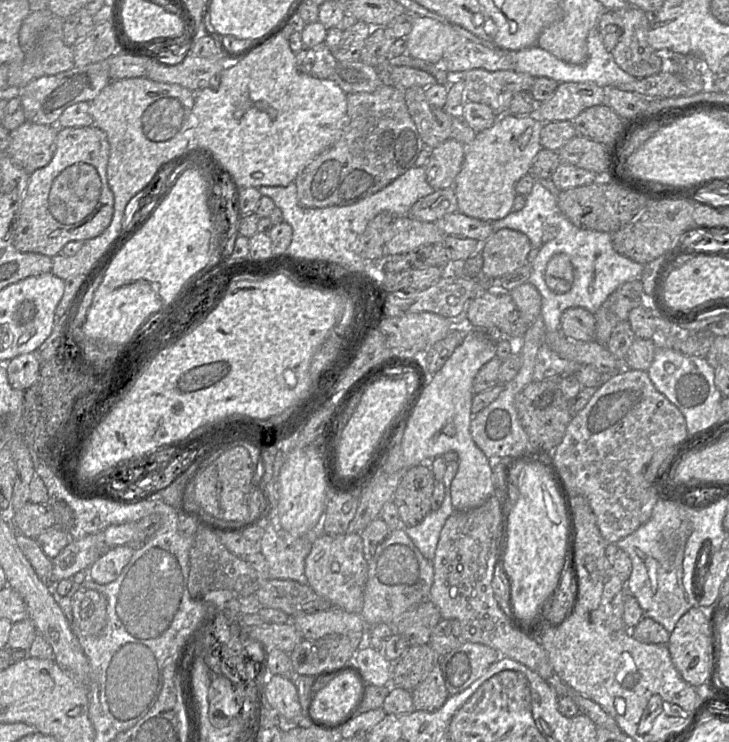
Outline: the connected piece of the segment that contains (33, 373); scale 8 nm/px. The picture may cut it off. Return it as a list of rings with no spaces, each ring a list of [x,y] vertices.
[[[37,350],[21,354],[5,365],[10,385],[20,391],[27,390],[35,383],[41,369]]]

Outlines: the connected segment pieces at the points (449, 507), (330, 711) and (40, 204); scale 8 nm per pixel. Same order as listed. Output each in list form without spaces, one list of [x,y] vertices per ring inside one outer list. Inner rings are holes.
[[[458,462],[447,463],[442,479],[445,496],[441,507],[436,511],[431,511],[420,524],[404,528],[414,545],[429,561],[435,557],[440,533],[446,520],[455,512],[451,500],[451,484],[458,471],[458,466]]]
[[[353,672],[343,673],[316,693],[311,713],[316,719],[337,722],[359,703],[362,694],[359,678]]]
[[[94,125],[58,128],[53,158],[29,176],[14,237],[14,247],[18,251],[52,258],[70,241],[87,241],[102,234],[114,213],[114,196],[107,181],[109,153],[107,135]]]

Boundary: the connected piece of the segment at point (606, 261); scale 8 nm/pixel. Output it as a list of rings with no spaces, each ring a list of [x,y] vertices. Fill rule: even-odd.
[[[537,180],[526,196],[523,209],[511,211],[506,217],[492,222],[493,232],[503,228],[524,233],[529,238],[531,248],[537,249],[528,282],[534,285],[541,295],[541,318],[546,332],[560,330],[561,315],[568,308],[582,307],[595,314],[618,286],[631,279],[639,278],[644,268],[643,264],[619,254],[613,248],[612,233],[583,230],[574,226],[559,210],[557,197]],[[557,254],[567,255],[574,270],[572,287],[563,294],[553,292],[545,282],[547,264]]]

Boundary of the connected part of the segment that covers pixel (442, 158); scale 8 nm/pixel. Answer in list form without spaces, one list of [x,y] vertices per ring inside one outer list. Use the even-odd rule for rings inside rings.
[[[450,138],[431,150],[425,168],[426,180],[434,189],[453,187],[464,160],[465,146]]]

